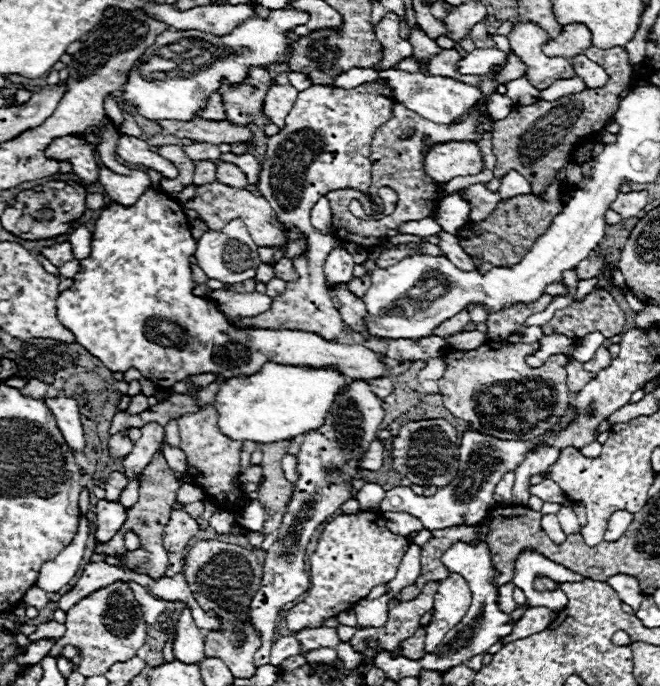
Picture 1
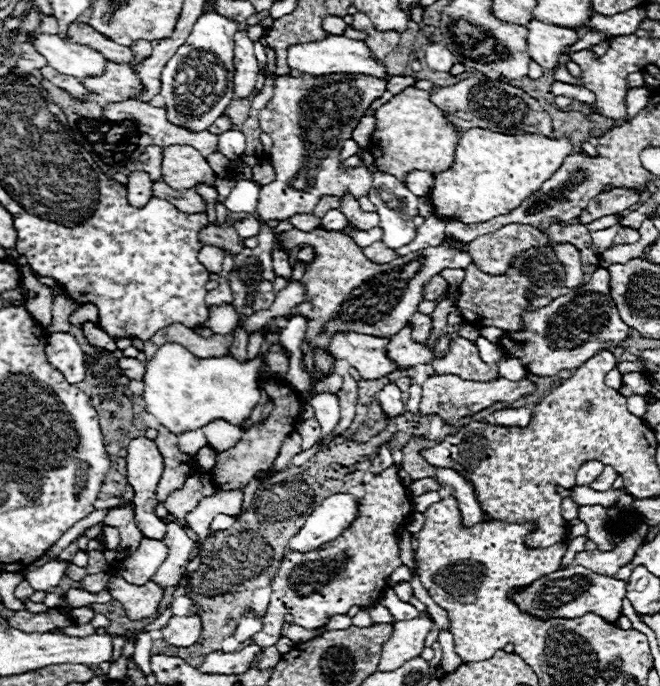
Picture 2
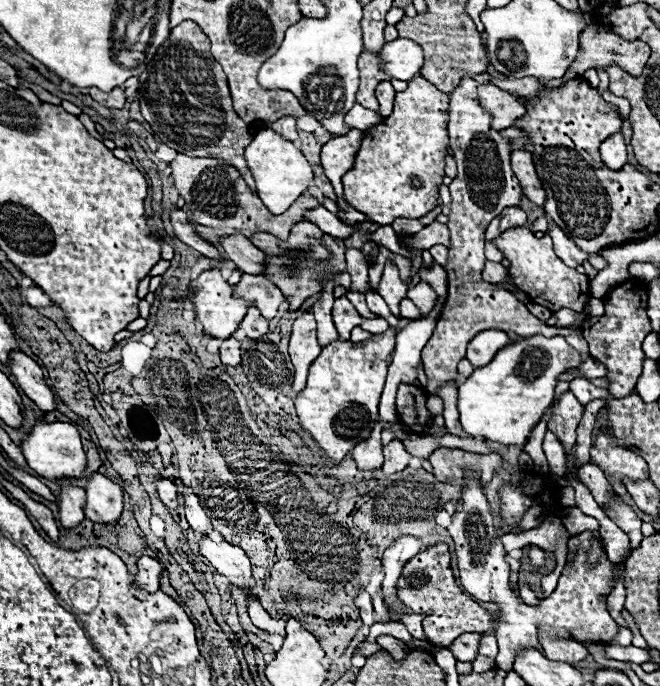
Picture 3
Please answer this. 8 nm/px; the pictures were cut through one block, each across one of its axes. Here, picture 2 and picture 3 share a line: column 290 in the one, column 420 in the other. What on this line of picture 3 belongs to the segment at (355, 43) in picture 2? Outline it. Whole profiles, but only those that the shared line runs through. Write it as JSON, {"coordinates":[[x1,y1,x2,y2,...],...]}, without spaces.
{"coordinates":[[396,38,392,44,386,44,380,52,380,58,384,60,384,70,392,78,406,80,406,82,418,76,424,64,422,48,408,38]]}

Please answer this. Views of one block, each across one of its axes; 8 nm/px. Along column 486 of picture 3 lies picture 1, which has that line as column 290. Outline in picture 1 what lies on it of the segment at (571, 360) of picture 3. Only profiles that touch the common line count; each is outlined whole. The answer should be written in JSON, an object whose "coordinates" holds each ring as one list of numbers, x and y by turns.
{"coordinates":[[266,362,256,374,232,378,220,384,214,398,218,408,220,430,234,440,252,442,284,442,302,436,310,430,318,430,336,396,348,386,344,374,336,368,312,368,312,366,290,366]]}

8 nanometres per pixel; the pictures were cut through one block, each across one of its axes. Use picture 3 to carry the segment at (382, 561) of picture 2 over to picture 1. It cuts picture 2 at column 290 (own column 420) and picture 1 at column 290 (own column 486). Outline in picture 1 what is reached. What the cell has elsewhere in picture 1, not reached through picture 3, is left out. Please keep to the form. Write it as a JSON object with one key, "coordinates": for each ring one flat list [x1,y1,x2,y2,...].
{"coordinates":[[376,512,360,514,340,514,328,522,318,538,318,548,310,556,310,588,306,600,296,604,288,616,286,626,290,632,300,632,304,628,318,628,328,618,350,610,360,598,364,598,374,586,388,584,408,550,408,540,404,536,392,534,384,518]]}

